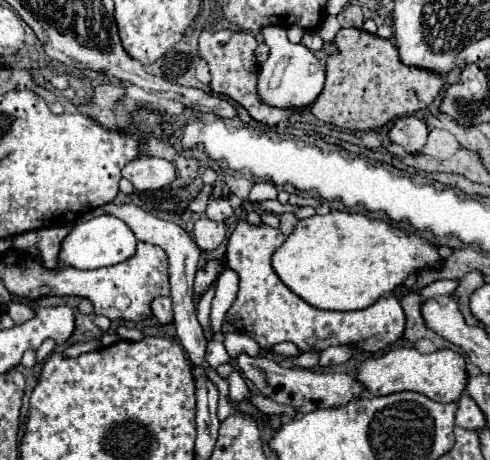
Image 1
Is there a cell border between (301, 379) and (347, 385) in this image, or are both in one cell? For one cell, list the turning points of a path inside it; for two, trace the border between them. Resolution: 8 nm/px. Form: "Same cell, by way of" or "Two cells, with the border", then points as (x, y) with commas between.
Same cell, by way of (324, 378)

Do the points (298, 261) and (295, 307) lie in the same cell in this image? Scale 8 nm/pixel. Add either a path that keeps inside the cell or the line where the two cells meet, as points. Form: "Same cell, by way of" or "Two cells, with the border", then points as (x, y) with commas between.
Two cells, with the border (286, 237), (283, 245), (275, 250), (271, 258), (273, 270), (275, 270), (281, 282), (291, 292), (305, 300), (307, 304), (323, 310)

